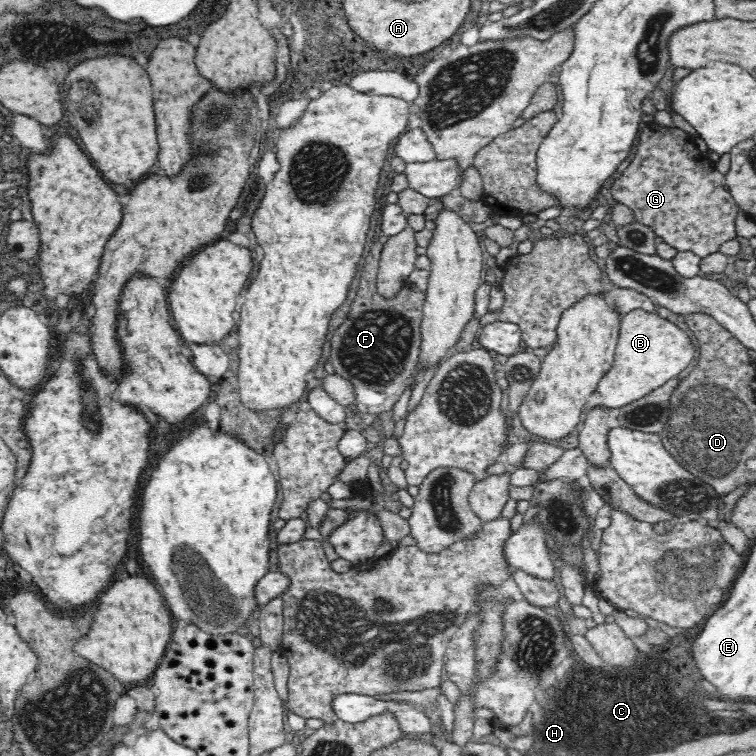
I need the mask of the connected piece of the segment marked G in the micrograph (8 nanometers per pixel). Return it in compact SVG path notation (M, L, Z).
M646 119L646 126L637 134L637 141L635 156L608 188L615 202L625 204L632 211L634 221L648 226L677 251L693 252L701 259L718 251L723 242L737 236L734 221L738 216L738 204L730 191L724 188L726 177L716 169L715 163L690 134L674 125L664 126Z

